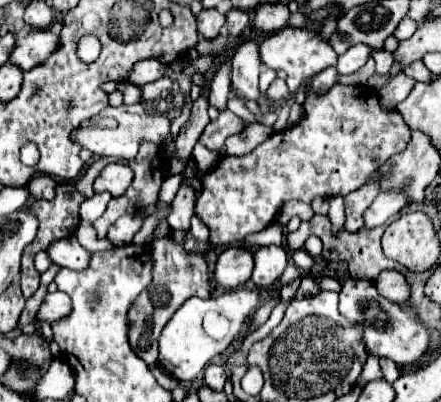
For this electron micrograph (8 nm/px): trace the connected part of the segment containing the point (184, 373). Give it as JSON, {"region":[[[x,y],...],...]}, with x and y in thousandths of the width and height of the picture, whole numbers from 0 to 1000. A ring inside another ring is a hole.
{"region":[[[535,716],[499,736],[476,736],[472,746],[426,741],[367,821],[358,905],[390,940],[435,950],[467,905],[512,876],[517,861],[540,841],[540,831],[549,831],[553,806],[567,796],[585,761],[585,746],[590,721],[580,716]]]}

